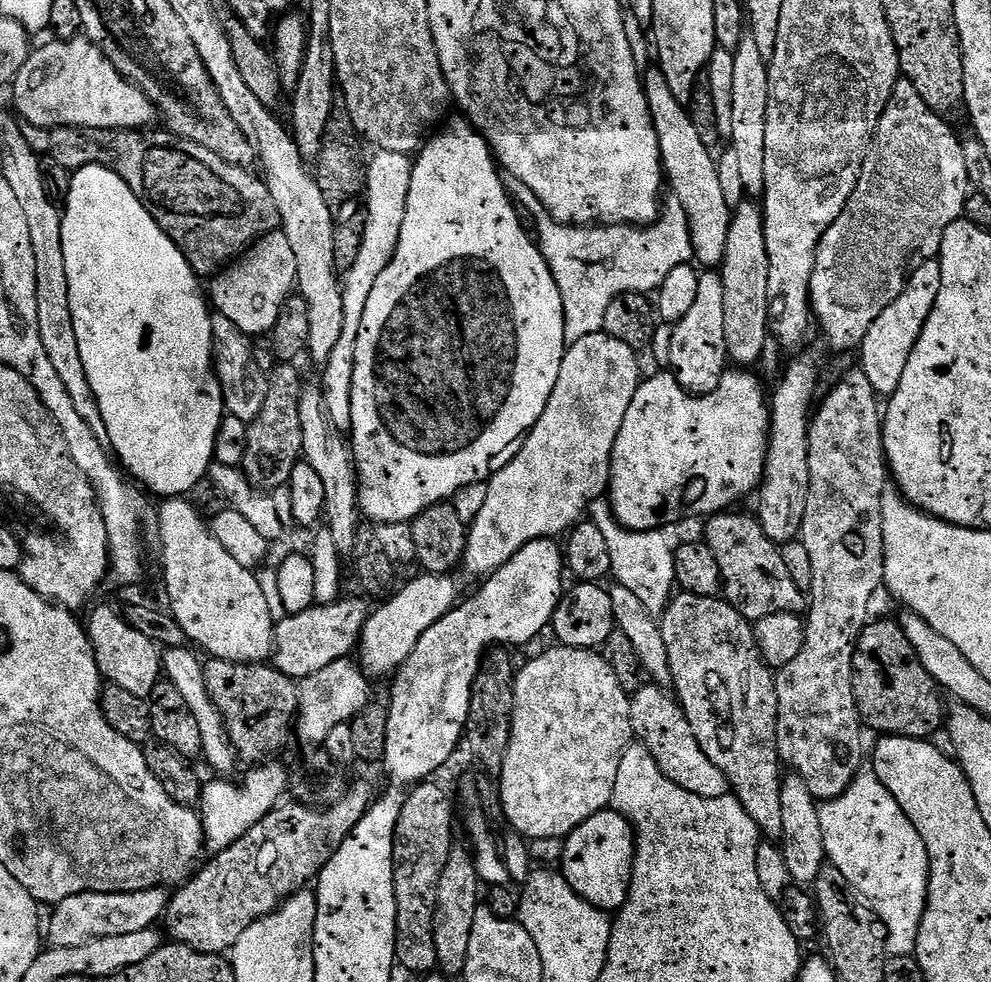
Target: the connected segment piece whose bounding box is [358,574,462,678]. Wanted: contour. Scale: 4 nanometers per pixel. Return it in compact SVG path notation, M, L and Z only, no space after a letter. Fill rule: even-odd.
M419 574L400 593L389 595L380 609L369 615L364 629L360 631L358 645L358 663L369 677L391 677L410 658L414 646L418 646L418 638L438 622L438 618L455 608L462 593L458 585L452 581L451 575L430 576ZM360 652L360 656L359 656ZM372 675L372 676L371 676Z

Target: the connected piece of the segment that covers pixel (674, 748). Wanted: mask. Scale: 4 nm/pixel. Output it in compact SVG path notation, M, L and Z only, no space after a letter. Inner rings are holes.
M645 683L644 687L631 693L630 722L632 735L639 743L650 750L654 762L658 762L658 770L674 782L674 786L682 786L682 790L690 790L690 794L698 794L698 798L722 798L729 795L728 779L710 758L698 746L698 738L694 738L694 730L690 730L690 722L680 709L679 703L671 691L658 684Z

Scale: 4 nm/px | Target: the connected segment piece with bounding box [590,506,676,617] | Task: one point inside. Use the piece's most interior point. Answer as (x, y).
(642, 561)

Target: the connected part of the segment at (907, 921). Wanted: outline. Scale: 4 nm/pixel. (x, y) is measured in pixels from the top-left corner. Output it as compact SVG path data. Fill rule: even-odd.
M871 770L861 771L852 779L852 784L837 800L827 801L826 808L832 811L830 816L830 856L838 862L842 874L851 879L855 891L870 905L875 916L888 931L888 955L910 956L915 953L918 942L918 930L926 910L928 894L928 855L926 846L914 830L910 818L898 806L894 794L882 786L882 782Z

